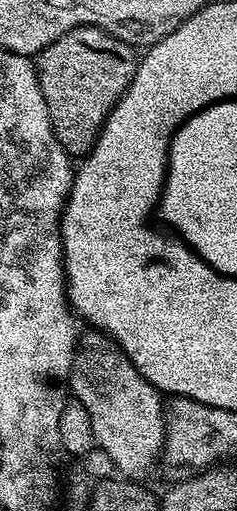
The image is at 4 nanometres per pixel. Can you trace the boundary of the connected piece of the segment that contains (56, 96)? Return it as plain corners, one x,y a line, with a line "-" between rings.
87,25
60,35
60,39
37,54
40,91
44,95
56,139
67,153
85,155
90,152
114,104
132,83
138,62
135,46

